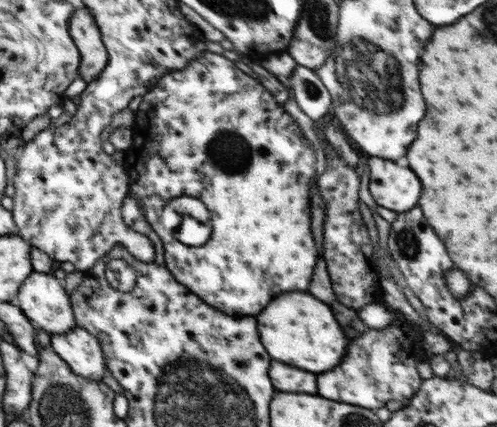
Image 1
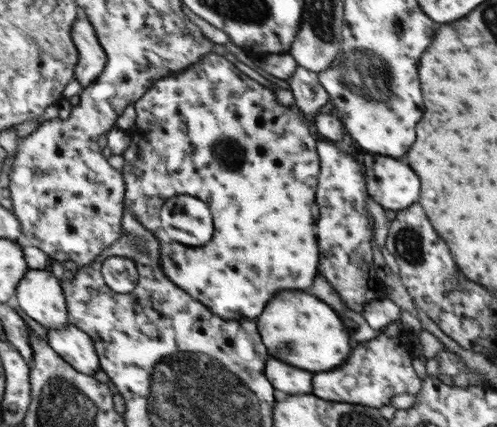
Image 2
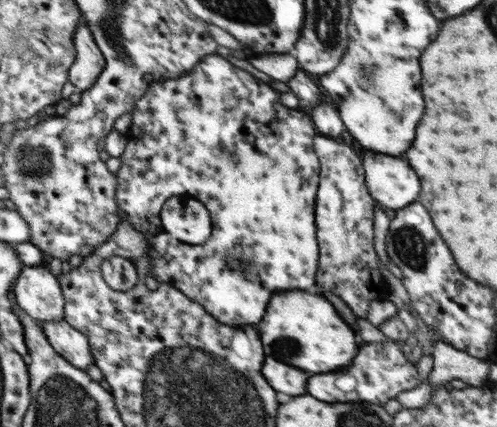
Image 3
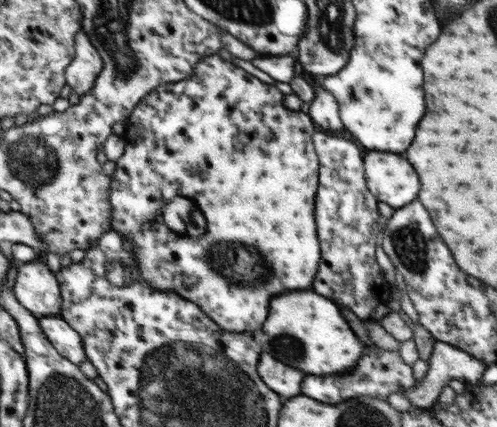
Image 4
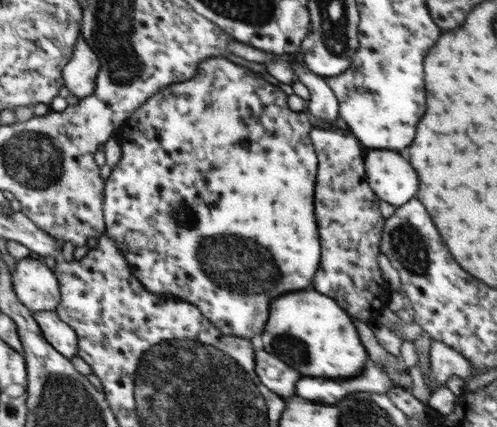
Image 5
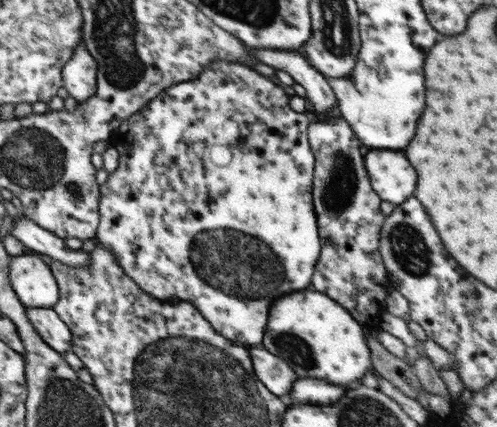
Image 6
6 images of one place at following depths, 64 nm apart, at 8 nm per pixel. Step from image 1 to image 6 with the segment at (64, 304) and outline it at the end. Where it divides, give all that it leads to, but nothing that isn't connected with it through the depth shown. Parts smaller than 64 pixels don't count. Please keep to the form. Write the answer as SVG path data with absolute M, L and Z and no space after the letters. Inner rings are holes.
M27 250L23 254L9 256L9 280L11 280L11 286L17 294L17 298L21 300L21 304L25 308L27 306L53 308L59 302L59 284L57 284L53 272L49 270L49 266L41 262L39 254L33 254L33 252Z

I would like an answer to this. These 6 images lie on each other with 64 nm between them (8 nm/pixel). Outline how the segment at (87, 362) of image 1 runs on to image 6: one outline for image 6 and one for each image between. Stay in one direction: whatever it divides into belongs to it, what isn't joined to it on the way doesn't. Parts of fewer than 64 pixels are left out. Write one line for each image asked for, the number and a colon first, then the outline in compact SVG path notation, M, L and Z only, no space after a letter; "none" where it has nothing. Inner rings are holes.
2: M61 326L57 330L47 330L47 344L77 372L93 376L99 370L99 356L95 344L77 326Z
3: M43 320L41 330L53 350L61 354L65 360L69 360L73 366L85 370L89 364L93 364L91 356L91 346L87 336L77 332L75 328L69 326L65 320Z
4: M41 316L37 320L39 320L39 326L41 326L41 332L47 336L47 340L53 344L53 348L61 356L65 356L73 364L87 360L81 336L63 318L59 318L59 316Z
5: M33 310L31 312L35 322L41 328L43 338L57 350L61 352L67 360L77 356L77 334L73 328L57 316L55 310Z
6: M27 306L25 310L29 322L33 324L33 332L37 332L45 344L49 344L55 352L71 350L71 342L73 342L71 332L53 308Z

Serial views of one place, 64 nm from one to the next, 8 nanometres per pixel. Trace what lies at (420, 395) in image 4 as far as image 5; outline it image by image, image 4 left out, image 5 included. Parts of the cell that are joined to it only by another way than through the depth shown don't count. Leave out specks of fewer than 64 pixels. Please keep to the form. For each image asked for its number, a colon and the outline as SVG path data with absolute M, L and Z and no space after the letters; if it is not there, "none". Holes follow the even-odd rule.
5: M443 342L429 344L429 370L429 376L439 384L445 384L445 380L449 380L451 374L457 374L461 380L473 378L471 364Z

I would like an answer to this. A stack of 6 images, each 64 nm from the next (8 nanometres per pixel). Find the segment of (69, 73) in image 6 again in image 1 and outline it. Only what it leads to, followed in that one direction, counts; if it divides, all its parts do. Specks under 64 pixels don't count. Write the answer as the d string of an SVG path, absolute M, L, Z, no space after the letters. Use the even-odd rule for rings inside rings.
M75 4L75 14L69 22L69 30L77 50L81 52L81 80L89 84L103 72L109 56L103 46L99 28L83 4Z

